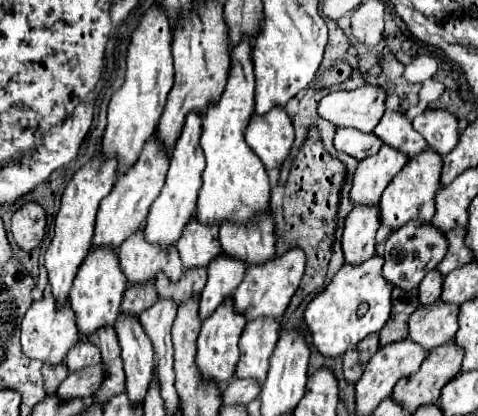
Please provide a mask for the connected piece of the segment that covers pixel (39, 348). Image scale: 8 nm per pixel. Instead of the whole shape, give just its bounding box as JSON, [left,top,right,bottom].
[22,296,80,368]

